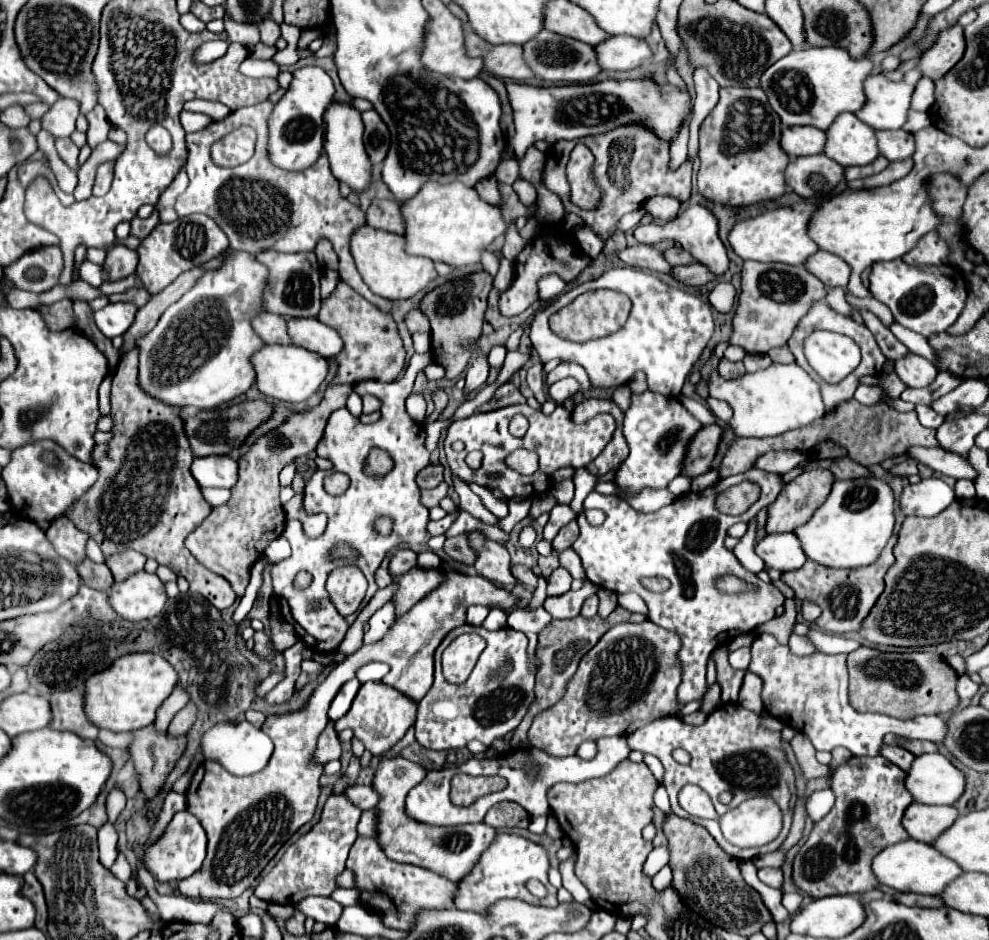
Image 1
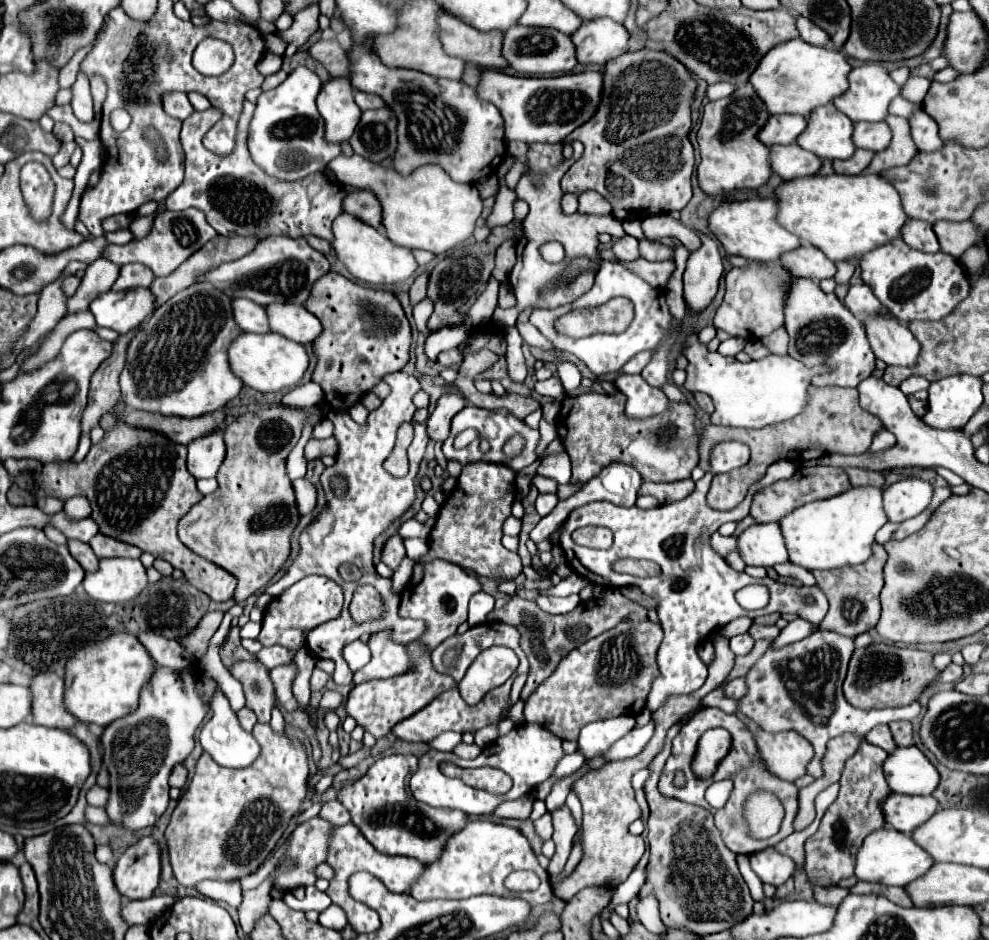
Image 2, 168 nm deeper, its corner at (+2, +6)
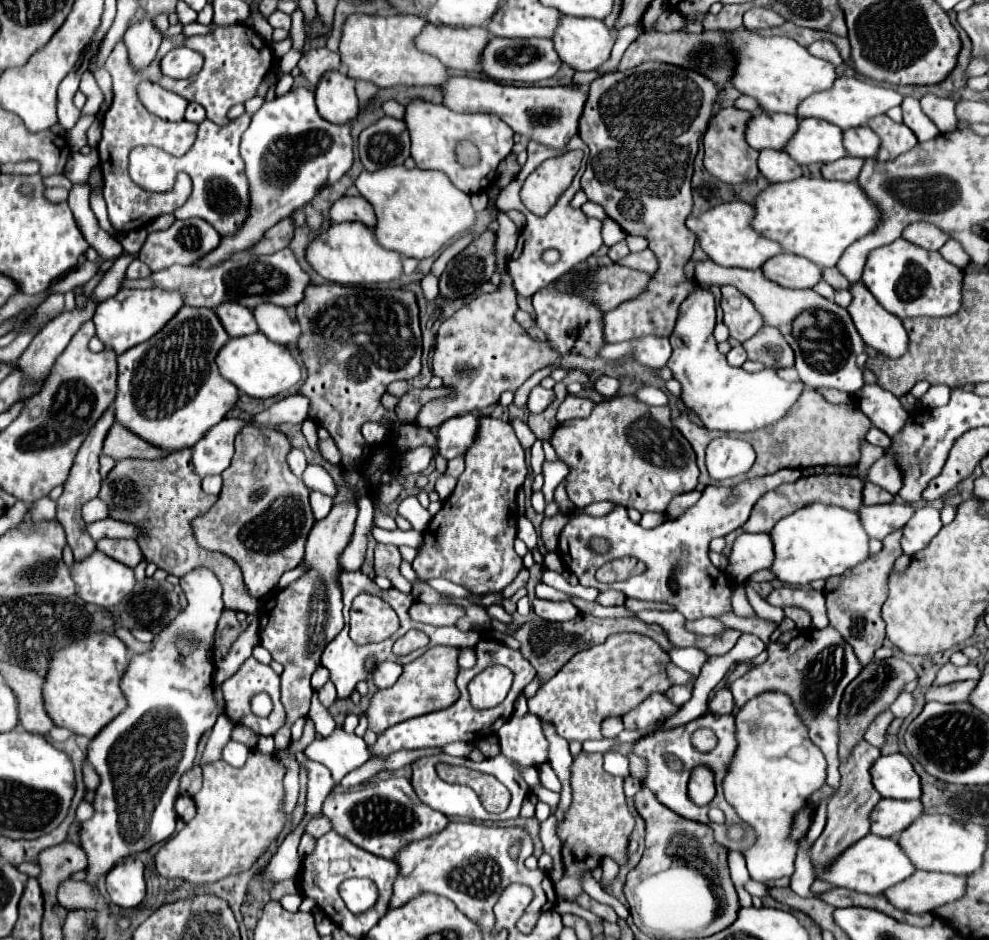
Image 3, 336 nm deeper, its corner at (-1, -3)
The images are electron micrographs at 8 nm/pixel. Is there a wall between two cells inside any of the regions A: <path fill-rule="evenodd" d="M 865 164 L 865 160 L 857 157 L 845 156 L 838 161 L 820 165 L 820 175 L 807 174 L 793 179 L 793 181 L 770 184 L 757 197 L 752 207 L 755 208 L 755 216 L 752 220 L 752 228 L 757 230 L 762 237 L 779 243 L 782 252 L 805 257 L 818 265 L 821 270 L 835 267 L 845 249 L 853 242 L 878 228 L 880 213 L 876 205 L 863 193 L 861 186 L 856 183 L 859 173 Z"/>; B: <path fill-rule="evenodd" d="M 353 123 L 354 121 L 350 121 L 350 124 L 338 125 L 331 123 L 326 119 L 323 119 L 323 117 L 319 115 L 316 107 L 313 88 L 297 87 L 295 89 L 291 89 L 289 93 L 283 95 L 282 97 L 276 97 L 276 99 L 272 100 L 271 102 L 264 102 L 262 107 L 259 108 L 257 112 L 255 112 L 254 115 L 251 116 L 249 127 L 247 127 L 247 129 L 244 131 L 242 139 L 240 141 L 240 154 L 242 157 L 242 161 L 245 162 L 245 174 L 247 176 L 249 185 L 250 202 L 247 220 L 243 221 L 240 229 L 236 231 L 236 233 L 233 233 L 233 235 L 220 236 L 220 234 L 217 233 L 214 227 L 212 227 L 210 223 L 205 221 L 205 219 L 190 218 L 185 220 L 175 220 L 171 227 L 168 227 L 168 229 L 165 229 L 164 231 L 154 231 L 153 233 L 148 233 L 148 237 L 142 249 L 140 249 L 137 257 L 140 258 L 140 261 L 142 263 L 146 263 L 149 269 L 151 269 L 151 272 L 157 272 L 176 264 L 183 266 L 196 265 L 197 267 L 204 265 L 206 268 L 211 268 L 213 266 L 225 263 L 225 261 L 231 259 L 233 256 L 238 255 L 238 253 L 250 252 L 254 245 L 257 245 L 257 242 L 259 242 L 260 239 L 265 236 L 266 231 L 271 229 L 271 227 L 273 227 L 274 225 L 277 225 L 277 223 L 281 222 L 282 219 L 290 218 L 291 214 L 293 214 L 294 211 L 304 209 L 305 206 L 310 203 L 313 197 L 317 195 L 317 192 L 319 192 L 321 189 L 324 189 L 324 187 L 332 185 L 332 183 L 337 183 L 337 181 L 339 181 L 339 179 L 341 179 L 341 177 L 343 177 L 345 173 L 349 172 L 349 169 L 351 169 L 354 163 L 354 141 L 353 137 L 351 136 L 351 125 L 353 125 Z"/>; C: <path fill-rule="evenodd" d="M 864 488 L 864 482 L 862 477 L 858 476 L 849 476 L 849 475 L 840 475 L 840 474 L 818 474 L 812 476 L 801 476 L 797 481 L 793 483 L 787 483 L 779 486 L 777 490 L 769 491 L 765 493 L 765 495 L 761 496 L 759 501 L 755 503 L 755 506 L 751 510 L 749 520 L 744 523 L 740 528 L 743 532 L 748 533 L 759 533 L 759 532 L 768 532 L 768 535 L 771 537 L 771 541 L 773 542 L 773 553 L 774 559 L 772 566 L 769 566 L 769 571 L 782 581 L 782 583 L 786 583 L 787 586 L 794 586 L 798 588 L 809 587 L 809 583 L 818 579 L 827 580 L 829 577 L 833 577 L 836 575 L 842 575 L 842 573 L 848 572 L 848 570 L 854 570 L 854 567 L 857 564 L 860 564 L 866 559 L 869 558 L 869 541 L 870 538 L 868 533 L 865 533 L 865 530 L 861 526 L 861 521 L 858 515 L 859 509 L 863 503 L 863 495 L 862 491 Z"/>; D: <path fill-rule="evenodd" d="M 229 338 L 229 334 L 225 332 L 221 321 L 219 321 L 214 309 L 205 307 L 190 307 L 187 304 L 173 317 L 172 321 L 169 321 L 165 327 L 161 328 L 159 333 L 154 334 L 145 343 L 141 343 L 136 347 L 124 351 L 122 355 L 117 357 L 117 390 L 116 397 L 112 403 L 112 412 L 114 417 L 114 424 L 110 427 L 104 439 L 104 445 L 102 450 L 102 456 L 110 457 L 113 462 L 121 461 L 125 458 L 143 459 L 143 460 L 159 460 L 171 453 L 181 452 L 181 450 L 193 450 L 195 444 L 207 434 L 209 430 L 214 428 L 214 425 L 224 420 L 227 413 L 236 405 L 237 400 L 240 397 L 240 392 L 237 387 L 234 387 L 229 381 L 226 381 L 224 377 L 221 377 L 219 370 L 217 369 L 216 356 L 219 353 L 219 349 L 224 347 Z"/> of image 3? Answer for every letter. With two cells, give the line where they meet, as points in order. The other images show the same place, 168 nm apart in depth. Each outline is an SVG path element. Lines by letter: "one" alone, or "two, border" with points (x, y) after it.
A: two, border (819, 175), (828, 179), (855, 182)
B: two, border (221, 236), (219, 244), (193, 264)
C: two, border (857, 512), (825, 502), (811, 502), (782, 516), (767, 531)
D: two, border (114, 423), (118, 422), (124, 428), (167, 454)

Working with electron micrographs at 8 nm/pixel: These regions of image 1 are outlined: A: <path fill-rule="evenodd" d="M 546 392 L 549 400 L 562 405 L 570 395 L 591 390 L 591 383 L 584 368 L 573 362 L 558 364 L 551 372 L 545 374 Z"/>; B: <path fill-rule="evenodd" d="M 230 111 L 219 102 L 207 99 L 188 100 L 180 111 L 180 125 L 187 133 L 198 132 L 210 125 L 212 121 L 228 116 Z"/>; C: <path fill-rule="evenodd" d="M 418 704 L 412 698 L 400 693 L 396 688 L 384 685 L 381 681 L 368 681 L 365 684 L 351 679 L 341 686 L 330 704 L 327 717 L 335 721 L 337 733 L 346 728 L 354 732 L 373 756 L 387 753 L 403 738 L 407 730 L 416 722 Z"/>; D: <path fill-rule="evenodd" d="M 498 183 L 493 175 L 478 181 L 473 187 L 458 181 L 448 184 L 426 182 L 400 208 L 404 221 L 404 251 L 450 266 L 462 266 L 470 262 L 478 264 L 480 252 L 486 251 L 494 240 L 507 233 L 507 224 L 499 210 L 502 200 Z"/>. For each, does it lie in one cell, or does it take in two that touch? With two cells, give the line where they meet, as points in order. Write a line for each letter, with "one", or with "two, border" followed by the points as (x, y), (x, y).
A: two, border (546, 388), (561, 377), (572, 376), (579, 383), (582, 391)
B: two, border (183, 110), (188, 109), (205, 113), (212, 120)
C: two, border (361, 684), (349, 708), (335, 721)
D: two, border (474, 187), (475, 191), (485, 201), (498, 207)

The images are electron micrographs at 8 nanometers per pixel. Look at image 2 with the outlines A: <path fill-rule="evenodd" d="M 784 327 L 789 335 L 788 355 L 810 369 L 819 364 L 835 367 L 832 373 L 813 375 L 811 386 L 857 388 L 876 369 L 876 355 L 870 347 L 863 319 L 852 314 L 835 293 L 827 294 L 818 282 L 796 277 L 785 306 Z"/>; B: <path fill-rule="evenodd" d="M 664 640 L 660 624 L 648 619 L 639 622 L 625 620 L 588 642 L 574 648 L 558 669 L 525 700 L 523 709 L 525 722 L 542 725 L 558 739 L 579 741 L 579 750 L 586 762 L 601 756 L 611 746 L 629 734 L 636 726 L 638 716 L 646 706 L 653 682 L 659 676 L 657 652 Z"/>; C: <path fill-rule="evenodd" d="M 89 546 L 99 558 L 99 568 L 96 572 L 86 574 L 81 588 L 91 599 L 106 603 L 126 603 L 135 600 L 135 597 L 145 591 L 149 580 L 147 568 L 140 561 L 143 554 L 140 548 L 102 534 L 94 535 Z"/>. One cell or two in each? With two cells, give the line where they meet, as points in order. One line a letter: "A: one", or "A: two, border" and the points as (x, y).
A: one
B: two, border (633, 717), (630, 715), (620, 715), (591, 721), (581, 731), (579, 742)
C: two, border (99, 559), (119, 556), (139, 559)

